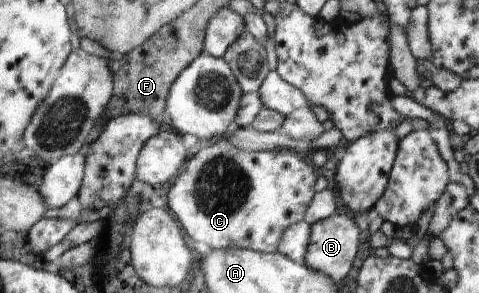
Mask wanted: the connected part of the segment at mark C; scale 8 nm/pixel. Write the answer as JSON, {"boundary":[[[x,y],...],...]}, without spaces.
{"boundary":[[[226,138],[217,139],[196,154],[179,179],[173,182],[169,192],[169,207],[184,224],[185,232],[195,242],[203,242],[213,250],[230,248],[254,250],[262,253],[278,253],[281,240],[292,224],[304,221],[304,214],[314,198],[314,168],[300,160],[302,154],[290,150],[246,152],[236,148]]]}

